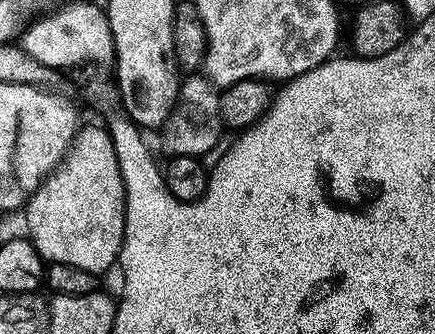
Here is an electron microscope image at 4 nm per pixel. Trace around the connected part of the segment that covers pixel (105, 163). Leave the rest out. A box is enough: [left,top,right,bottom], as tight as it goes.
[23,127,125,274]

